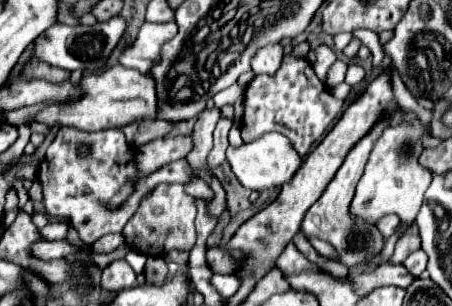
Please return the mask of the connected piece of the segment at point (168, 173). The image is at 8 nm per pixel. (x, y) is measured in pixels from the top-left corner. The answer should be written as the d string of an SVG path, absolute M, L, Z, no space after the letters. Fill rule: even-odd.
M59 129L57 139L51 141L47 147L45 159L39 165L37 179L43 185L43 205L49 215L55 215L59 219L71 221L73 217L73 227L77 229L79 237L83 243L91 245L95 239L103 237L105 233L117 233L123 231L123 225L133 217L139 199L143 199L143 193L147 189L153 189L159 183L189 183L191 179L199 177L187 159L175 161L171 165L165 165L163 169L151 173L149 177L141 177L135 193L129 197L125 205L121 205L115 213L107 213L103 205L121 189L121 185L127 183L129 177L135 175L135 163L133 163L133 151L129 143L125 141L123 131L119 129L105 129L97 133L75 133L75 129ZM81 143L91 145L91 153L87 157L81 157L77 153Z

